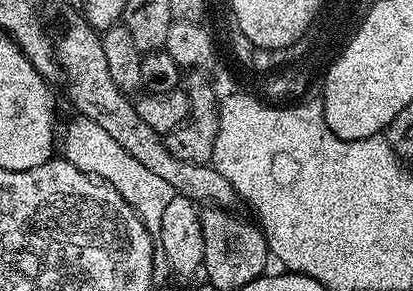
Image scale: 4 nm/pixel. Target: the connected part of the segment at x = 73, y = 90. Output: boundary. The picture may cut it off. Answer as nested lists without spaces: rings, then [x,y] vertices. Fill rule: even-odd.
[[[74,19],[74,24],[69,24],[58,36],[55,36],[55,60],[59,65],[59,72],[65,75],[65,88],[69,91],[69,100],[73,103],[74,113],[85,116],[95,126],[103,126],[131,158],[136,158],[147,170],[152,170],[167,186],[173,188],[178,196],[185,196],[198,206],[212,206],[214,208],[236,209],[239,204],[237,191],[215,170],[212,163],[196,164],[183,162],[167,150],[162,133],[151,130],[143,118],[139,118],[137,105],[126,93],[115,86],[111,78],[111,70],[107,70],[107,57],[103,55],[103,42],[98,29],[85,20]]]

